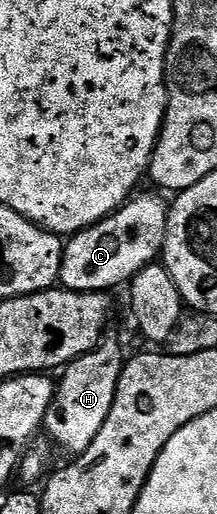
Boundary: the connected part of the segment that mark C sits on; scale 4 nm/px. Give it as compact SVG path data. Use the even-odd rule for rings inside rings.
M138 194L93 227L68 236L59 280L64 290L109 293L112 287L128 284L142 269L162 258L170 204L164 194L153 194L157 195Z

